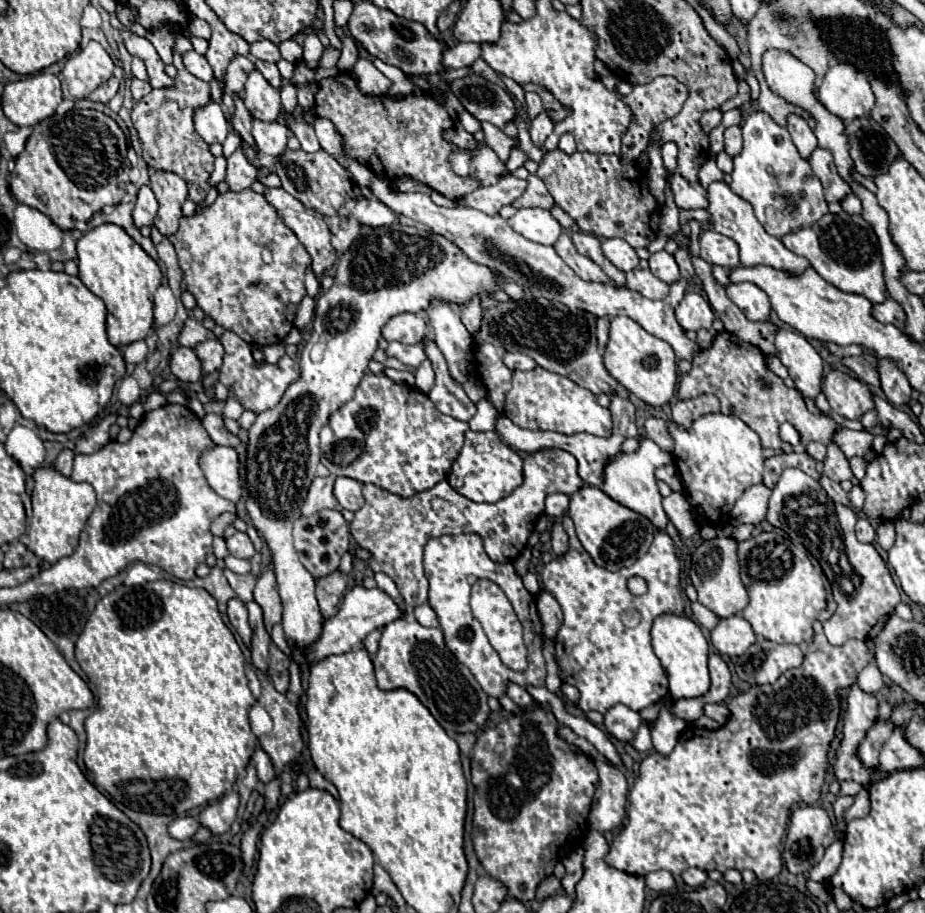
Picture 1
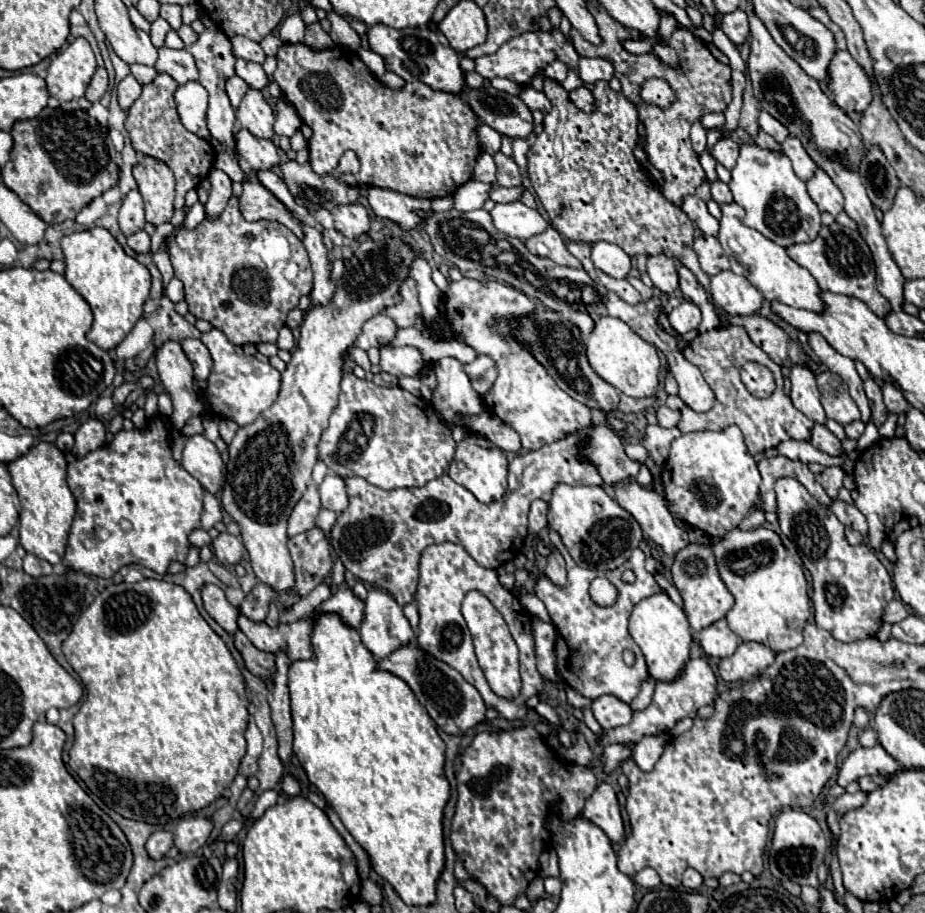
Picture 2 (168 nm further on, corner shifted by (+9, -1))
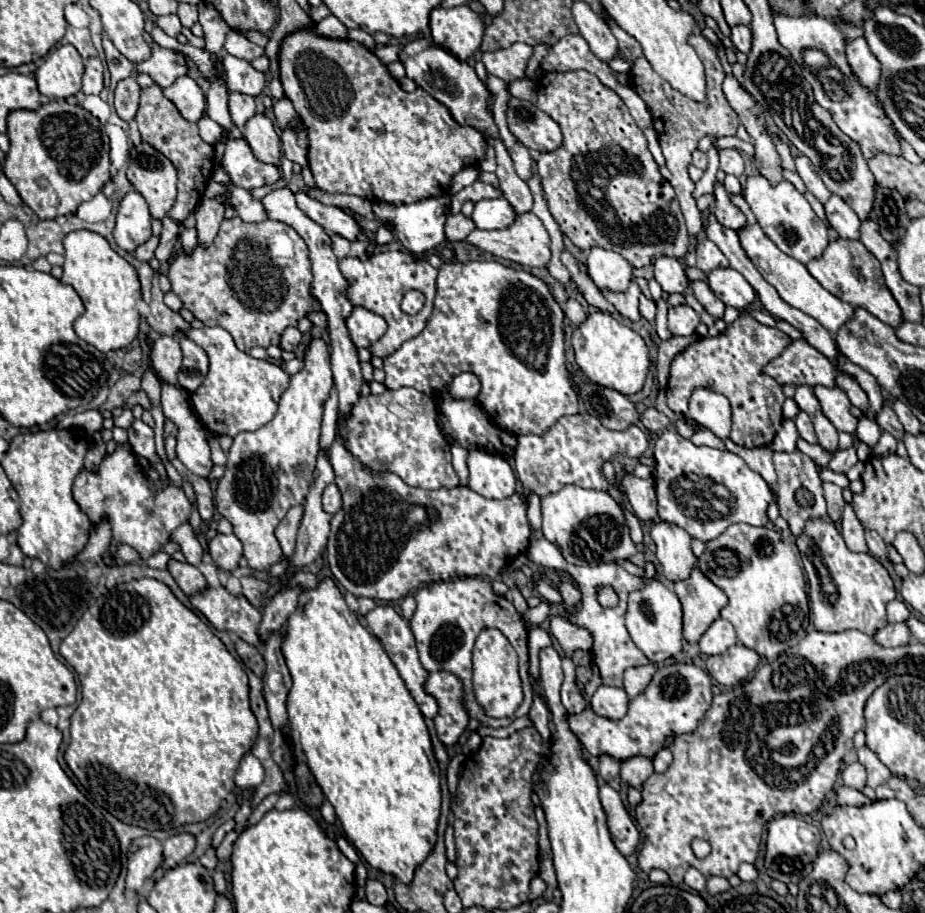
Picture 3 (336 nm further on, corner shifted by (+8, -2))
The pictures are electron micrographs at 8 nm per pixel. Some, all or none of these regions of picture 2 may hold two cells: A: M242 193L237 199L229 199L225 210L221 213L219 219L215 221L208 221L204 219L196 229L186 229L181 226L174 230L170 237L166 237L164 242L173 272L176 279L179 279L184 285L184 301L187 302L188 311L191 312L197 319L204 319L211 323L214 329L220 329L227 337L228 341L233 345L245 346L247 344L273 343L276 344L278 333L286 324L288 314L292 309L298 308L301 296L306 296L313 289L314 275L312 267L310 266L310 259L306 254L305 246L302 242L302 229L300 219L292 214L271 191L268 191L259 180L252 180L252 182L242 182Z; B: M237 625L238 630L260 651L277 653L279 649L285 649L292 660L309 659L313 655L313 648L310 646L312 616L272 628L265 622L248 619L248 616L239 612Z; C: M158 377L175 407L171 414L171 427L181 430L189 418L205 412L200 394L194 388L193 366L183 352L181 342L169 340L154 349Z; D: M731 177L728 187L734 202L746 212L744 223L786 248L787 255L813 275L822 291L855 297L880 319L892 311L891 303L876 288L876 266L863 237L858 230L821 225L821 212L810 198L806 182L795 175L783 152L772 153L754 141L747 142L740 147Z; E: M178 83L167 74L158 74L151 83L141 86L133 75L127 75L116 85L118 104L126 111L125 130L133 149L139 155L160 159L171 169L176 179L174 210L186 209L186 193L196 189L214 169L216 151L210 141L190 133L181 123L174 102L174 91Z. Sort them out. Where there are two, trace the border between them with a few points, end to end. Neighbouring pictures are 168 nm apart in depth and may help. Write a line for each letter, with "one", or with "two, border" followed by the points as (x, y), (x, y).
A: two, border (239, 201), (240, 214), (245, 219), (276, 220), (301, 239)
B: one
C: one
D: two, border (822, 226), (810, 242), (800, 242), (786, 248)
E: two, border (141, 86), (140, 94), (127, 109), (127, 112)

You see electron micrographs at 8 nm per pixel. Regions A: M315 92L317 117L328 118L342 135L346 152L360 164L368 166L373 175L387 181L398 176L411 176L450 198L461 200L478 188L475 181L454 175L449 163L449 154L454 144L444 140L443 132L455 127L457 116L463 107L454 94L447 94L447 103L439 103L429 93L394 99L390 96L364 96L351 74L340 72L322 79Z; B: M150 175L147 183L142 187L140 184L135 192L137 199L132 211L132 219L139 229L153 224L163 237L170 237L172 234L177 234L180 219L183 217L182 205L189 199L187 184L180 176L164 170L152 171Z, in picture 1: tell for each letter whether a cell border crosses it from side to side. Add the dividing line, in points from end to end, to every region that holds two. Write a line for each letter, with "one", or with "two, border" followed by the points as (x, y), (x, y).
A: one
B: two, border (147, 182), (158, 204), (153, 223)

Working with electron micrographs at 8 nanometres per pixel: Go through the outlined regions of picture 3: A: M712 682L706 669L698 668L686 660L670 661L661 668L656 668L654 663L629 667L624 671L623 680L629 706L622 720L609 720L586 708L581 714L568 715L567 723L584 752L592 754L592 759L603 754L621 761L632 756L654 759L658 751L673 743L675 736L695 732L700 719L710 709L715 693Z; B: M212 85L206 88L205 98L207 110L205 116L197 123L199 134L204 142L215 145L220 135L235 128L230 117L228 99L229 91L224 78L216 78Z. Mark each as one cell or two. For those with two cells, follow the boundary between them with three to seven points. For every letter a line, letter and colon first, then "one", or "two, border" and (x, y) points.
A: two, border (657, 668), (645, 689), (629, 699)
B: two, border (205, 115), (208, 115), (224, 133)

